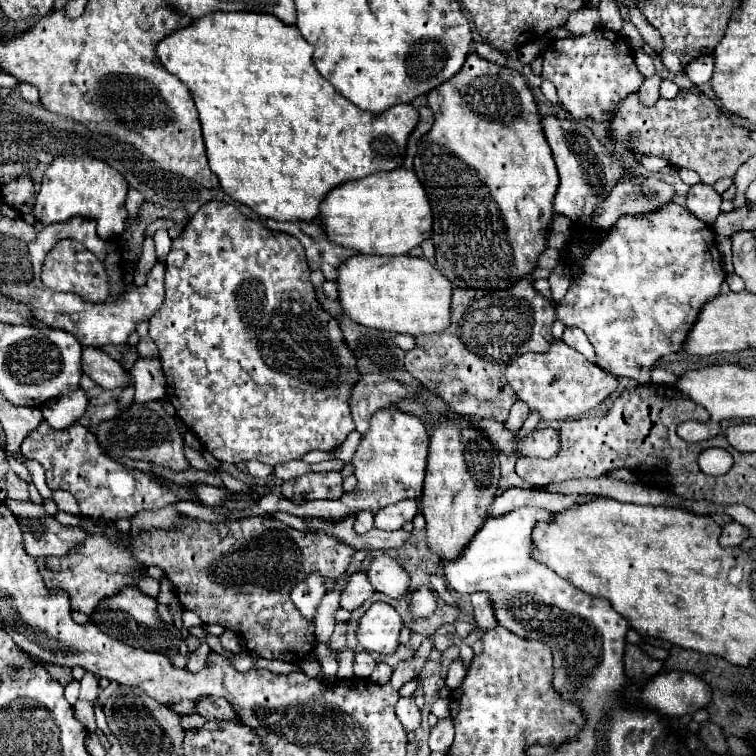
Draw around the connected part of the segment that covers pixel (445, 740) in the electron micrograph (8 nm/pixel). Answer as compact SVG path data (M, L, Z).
M441 718L437 725L430 731L430 750L432 752L447 752L452 746L454 740L455 730L451 722L452 719Z

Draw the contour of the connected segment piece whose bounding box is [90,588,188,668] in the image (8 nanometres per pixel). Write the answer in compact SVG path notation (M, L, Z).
M124 588L116 596L106 598L106 602L100 602L96 612L90 616L90 622L100 626L100 630L104 630L108 636L112 636L116 640L122 640L128 646L136 646L136 648L166 654L170 658L172 666L176 666L176 668L184 668L186 662L188 662L186 652L182 654L178 648L172 648L172 640L178 640L176 636L180 632L172 624L162 622L160 614L156 612L156 600L146 596L138 588Z

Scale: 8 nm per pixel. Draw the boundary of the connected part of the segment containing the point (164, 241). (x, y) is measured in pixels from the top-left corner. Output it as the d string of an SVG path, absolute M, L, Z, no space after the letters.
M165 229L157 230L153 235L153 240L157 259L164 262L172 244L172 239L169 237L168 231Z

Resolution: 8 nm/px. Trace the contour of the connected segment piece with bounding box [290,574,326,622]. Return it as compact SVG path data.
M310 574L306 578L306 582L300 582L294 586L292 590L292 602L296 604L296 608L304 614L304 618L308 622L314 622L316 616L316 608L320 604L320 600L326 594L326 584L318 574Z

